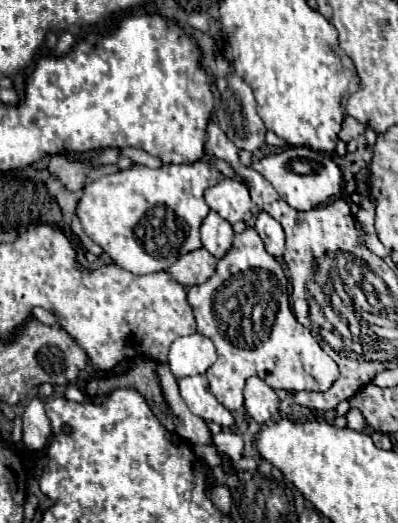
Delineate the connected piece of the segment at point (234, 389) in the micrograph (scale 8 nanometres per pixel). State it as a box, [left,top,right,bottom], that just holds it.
[187,228,339,412]

